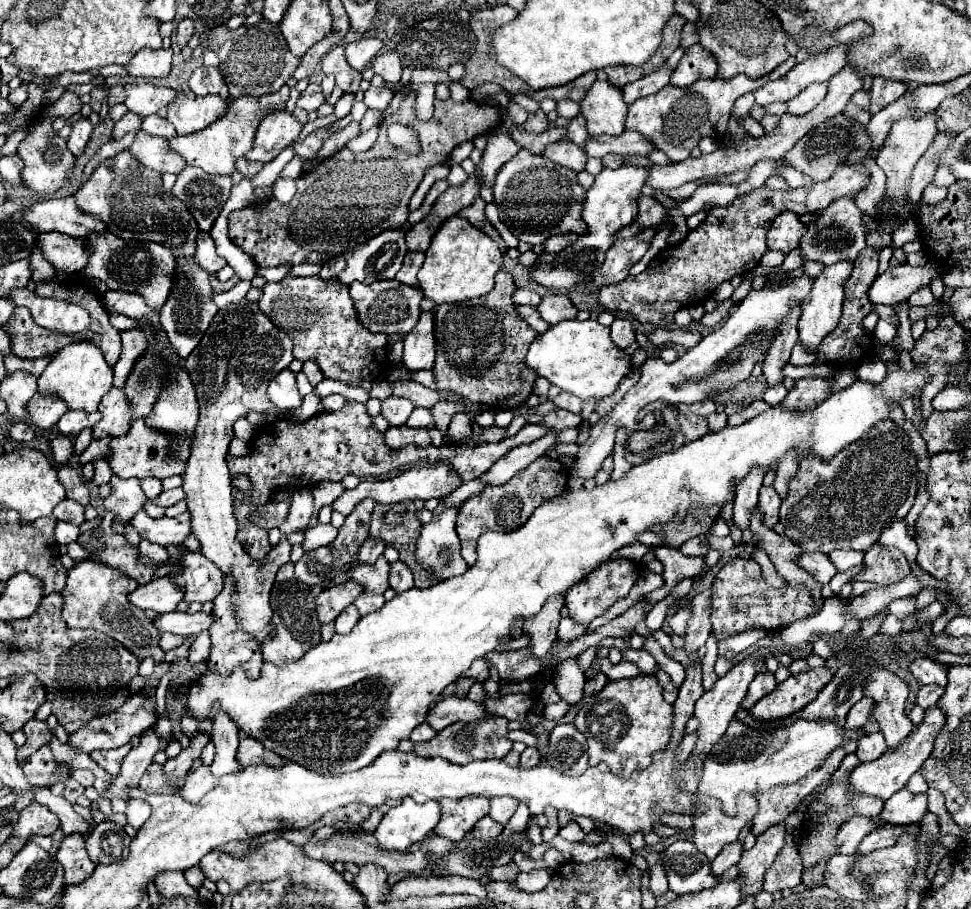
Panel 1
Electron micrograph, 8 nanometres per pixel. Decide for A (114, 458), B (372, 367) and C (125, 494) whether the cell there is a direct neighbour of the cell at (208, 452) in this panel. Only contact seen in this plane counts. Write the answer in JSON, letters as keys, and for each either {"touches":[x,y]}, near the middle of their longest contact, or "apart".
{"A":{"touches":[187,458]},"B":{"touches":[278,328]},"C":"apart"}

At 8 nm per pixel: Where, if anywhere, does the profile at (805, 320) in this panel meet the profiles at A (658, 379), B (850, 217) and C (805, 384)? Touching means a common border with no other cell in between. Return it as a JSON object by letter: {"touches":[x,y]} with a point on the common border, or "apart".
{"A":{"touches":[808,293]},"B":{"touches":[837,262]},"C":"apart"}

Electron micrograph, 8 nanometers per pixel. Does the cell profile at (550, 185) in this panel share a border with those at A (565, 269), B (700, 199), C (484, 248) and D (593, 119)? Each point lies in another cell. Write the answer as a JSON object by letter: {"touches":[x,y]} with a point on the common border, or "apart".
{"A":{"touches":[581,215]},"B":"apart","C":"apart","D":"apart"}

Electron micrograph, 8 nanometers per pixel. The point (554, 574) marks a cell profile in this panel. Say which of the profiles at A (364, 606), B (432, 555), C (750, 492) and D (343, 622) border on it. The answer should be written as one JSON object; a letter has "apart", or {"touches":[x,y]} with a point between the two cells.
{"A":{"touches":[374,610]},"B":{"touches":[454,576]},"C":{"touches":[746,476]},"D":{"touches":[351,630]}}

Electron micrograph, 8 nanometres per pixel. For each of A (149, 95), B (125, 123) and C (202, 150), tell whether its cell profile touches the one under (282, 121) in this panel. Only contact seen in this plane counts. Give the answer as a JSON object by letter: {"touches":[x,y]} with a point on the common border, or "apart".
{"A":"apart","B":"apart","C":{"touches":[258,125]}}

